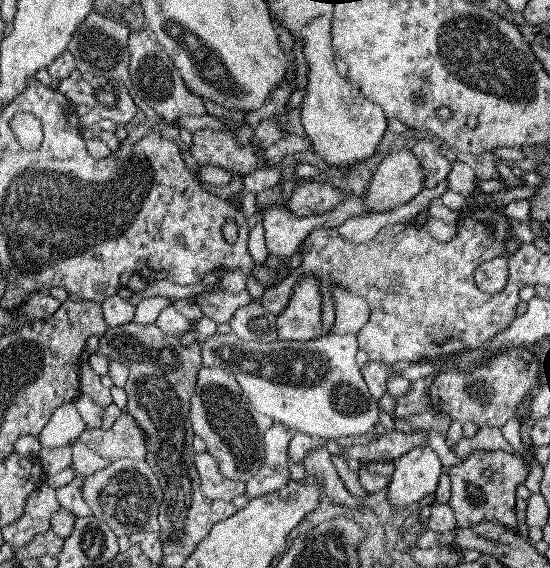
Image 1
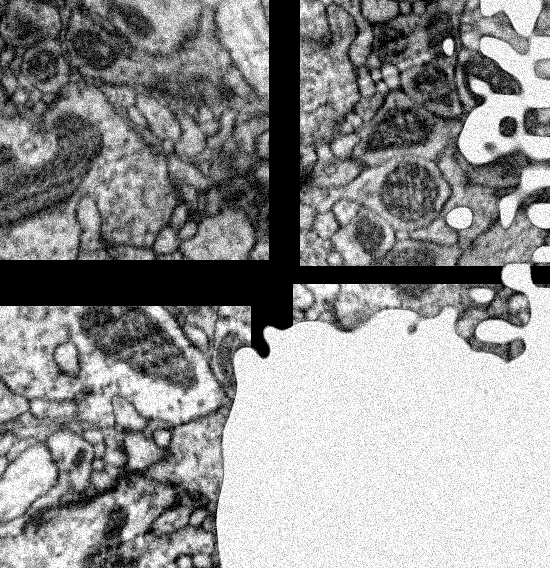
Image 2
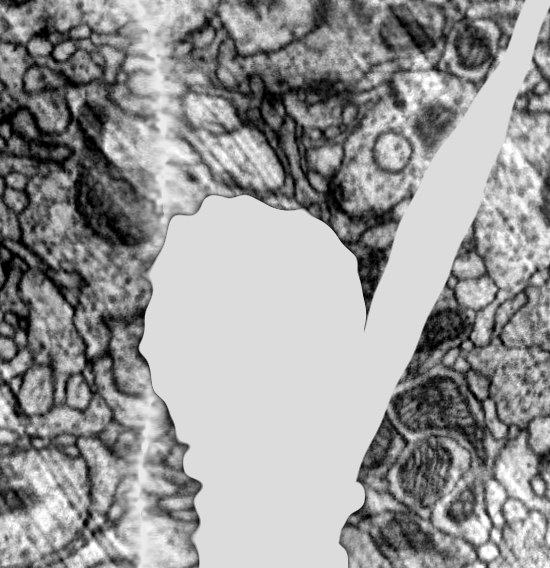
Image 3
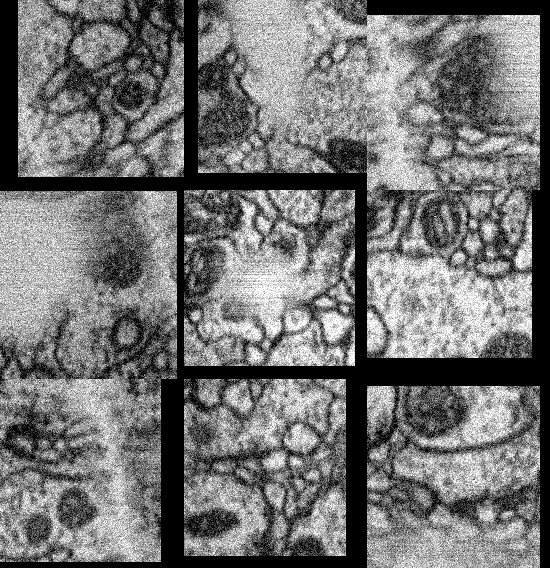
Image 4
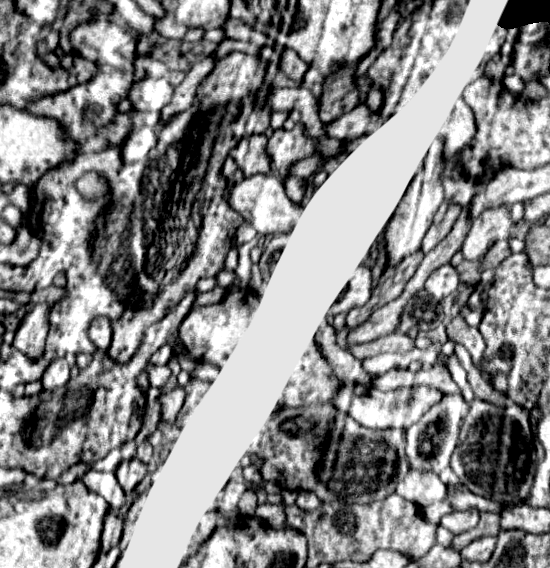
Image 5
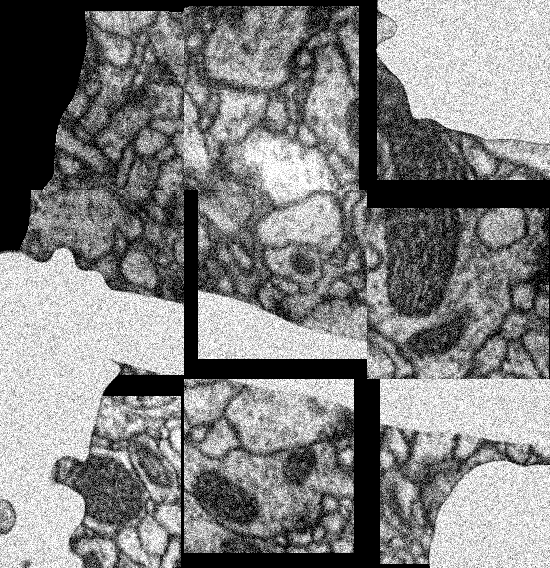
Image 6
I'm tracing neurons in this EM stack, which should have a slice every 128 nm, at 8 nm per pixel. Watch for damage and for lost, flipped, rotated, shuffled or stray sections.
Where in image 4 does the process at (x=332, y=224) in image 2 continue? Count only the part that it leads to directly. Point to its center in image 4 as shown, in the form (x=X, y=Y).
(x=295, y=319)

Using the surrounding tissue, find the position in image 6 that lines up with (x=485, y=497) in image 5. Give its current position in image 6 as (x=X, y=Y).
(x=119, y=530)

